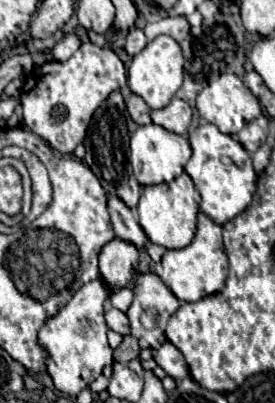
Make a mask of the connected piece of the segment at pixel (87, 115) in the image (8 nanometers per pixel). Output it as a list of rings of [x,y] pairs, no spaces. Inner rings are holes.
[[[82,43],[80,49],[66,61],[50,61],[32,71],[22,87],[24,123],[40,135],[58,153],[70,155],[86,137],[86,129],[98,105],[126,83],[126,69],[112,49],[94,43]]]

